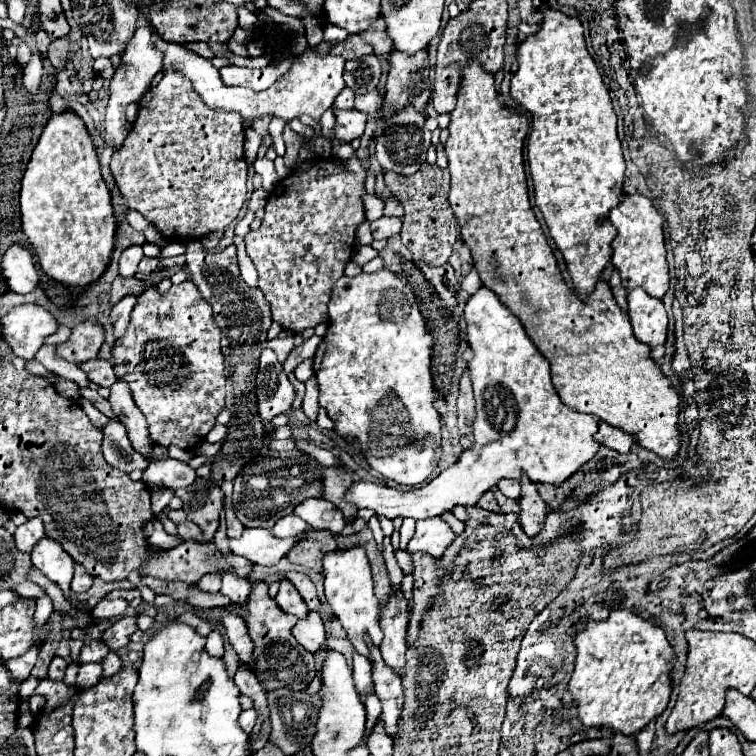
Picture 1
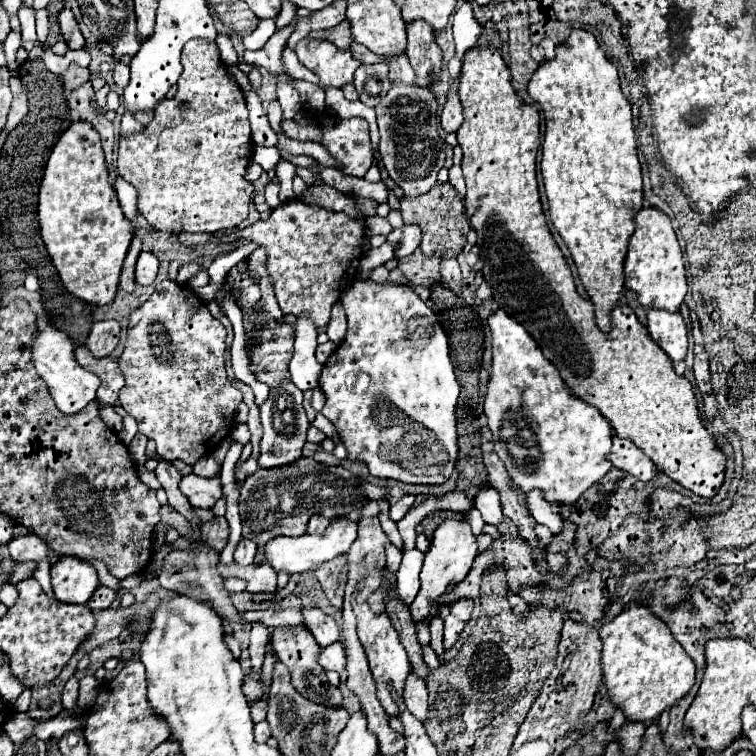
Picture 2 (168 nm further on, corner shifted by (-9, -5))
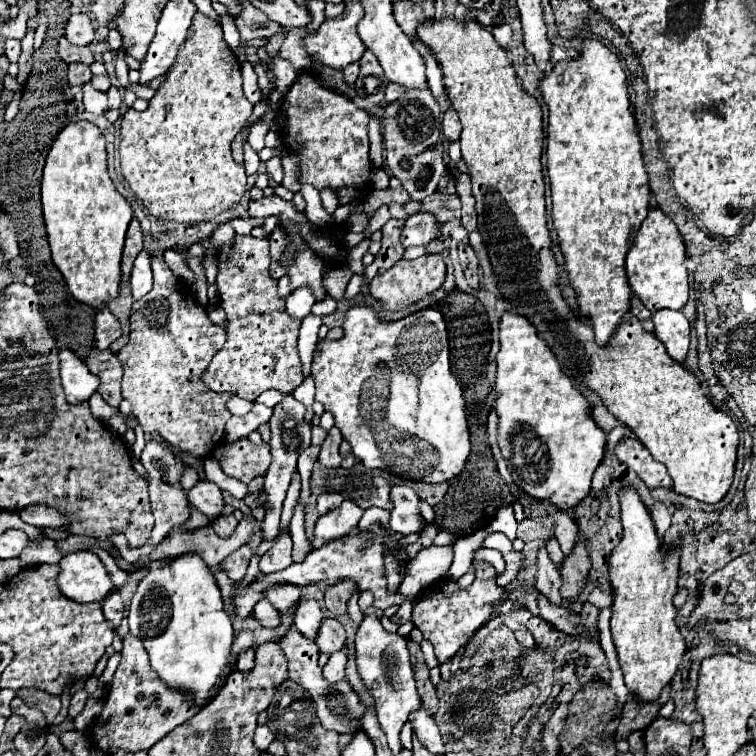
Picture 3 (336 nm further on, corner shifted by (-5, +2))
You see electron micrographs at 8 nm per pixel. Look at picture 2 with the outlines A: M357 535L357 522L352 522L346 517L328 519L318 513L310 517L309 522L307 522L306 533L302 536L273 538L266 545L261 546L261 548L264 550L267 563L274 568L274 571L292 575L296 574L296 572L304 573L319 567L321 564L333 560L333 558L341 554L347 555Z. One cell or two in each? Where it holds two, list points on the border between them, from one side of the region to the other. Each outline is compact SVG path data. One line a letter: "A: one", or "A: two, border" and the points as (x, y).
A: two, border (331, 519), (322, 532), (306, 533)

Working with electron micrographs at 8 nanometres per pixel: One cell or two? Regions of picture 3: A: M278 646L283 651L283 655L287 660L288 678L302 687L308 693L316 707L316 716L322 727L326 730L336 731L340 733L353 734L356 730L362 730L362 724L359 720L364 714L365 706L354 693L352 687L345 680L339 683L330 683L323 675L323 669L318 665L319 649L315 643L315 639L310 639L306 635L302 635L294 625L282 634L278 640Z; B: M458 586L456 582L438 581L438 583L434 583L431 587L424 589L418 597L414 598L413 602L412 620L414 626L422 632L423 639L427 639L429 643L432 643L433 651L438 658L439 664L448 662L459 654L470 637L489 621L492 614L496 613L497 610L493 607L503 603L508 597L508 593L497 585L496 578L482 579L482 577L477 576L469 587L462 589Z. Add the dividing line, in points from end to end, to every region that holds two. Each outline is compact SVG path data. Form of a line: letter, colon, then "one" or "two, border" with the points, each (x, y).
A: one
B: one

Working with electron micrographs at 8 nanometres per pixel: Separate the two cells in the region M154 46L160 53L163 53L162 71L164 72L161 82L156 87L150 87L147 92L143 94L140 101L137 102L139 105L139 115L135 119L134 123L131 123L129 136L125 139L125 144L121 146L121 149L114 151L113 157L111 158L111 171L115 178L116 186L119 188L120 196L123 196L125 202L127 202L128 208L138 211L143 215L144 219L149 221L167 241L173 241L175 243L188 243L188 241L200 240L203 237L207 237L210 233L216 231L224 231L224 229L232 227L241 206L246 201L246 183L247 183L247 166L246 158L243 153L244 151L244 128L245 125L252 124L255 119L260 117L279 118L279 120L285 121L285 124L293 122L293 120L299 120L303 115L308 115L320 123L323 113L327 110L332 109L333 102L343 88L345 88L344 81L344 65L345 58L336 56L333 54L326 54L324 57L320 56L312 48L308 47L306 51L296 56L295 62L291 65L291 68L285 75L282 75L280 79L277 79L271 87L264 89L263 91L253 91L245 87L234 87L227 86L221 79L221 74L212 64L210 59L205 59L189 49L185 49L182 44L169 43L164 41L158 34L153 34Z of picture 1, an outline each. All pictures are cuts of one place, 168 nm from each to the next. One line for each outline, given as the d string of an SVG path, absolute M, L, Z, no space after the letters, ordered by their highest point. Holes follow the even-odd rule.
M153 34L154 46L163 53L162 71L176 70L186 77L193 85L194 91L202 99L203 104L215 110L225 110L238 113L243 124L250 125L260 117L279 118L285 124L299 120L303 115L308 115L320 123L323 113L332 109L333 102L343 88L345 58L333 54L320 56L312 48L296 56L295 62L285 75L277 79L271 87L263 91L253 91L245 87L227 86L221 79L221 74L212 64L210 59L205 59L182 44L164 41L158 34Z
M176 70L164 71L161 82L156 87L150 87L147 92L143 94L139 105L139 115L135 119L134 123L131 123L129 136L125 139L125 144L121 146L121 149L114 151L111 158L111 171L115 178L116 186L119 188L120 196L123 196L125 202L127 202L128 208L138 211L143 215L144 219L149 221L167 241L173 241L175 243L188 243L188 241L200 240L203 237L207 237L210 233L216 231L224 231L224 229L232 227L241 206L246 201L246 183L247 183L247 166L244 151L244 128L242 119L238 113L229 112L225 110L210 109L209 106L203 104L202 99L194 91L193 85L186 77L180 75Z

